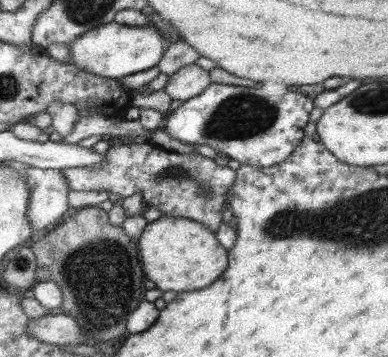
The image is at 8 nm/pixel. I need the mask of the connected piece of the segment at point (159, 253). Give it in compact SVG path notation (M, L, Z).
M161 217L147 222L136 244L146 277L163 292L204 289L212 285L228 267L229 250L220 245L215 232L185 217Z

